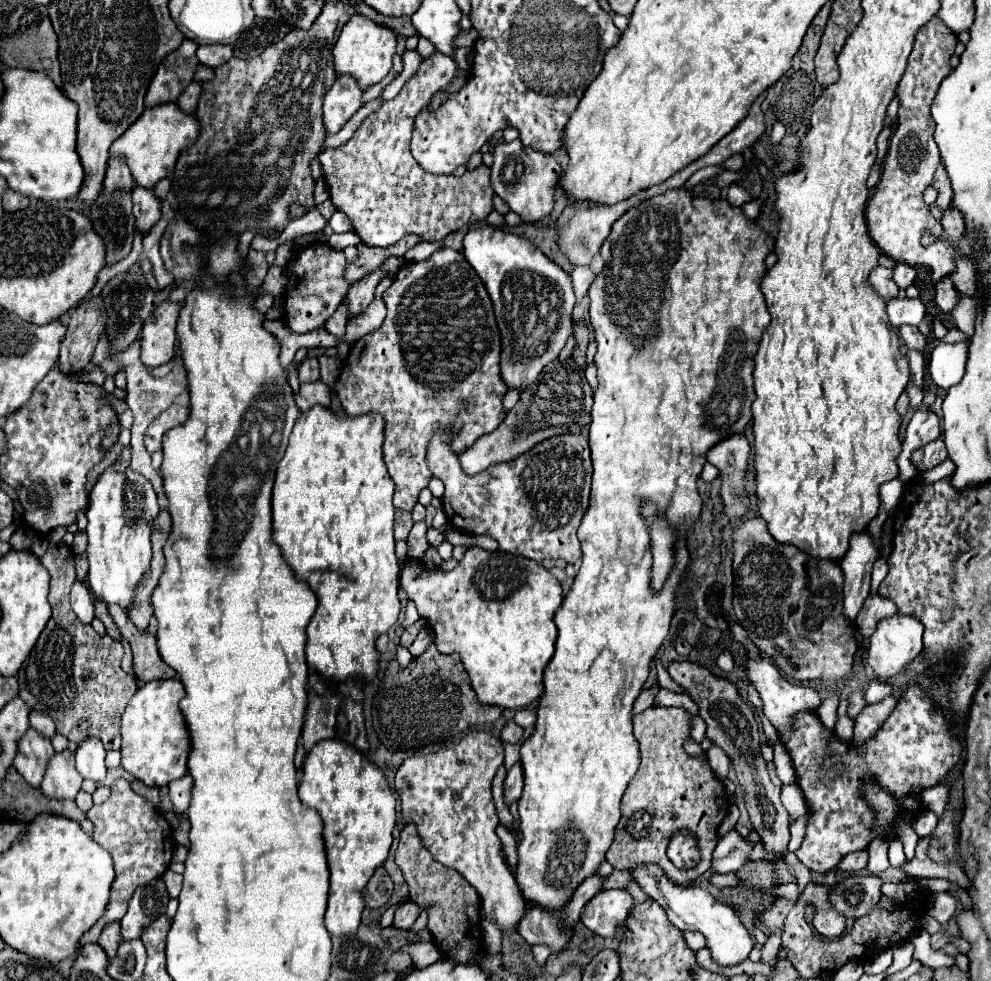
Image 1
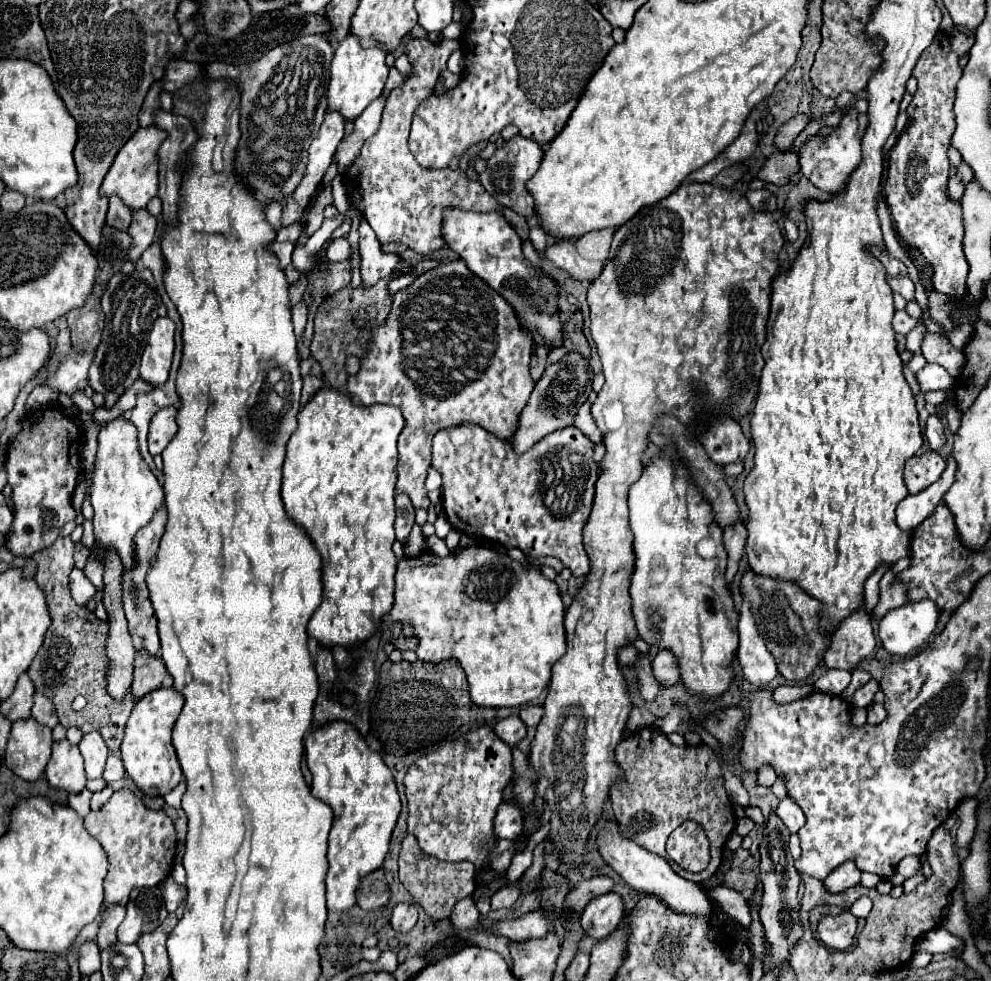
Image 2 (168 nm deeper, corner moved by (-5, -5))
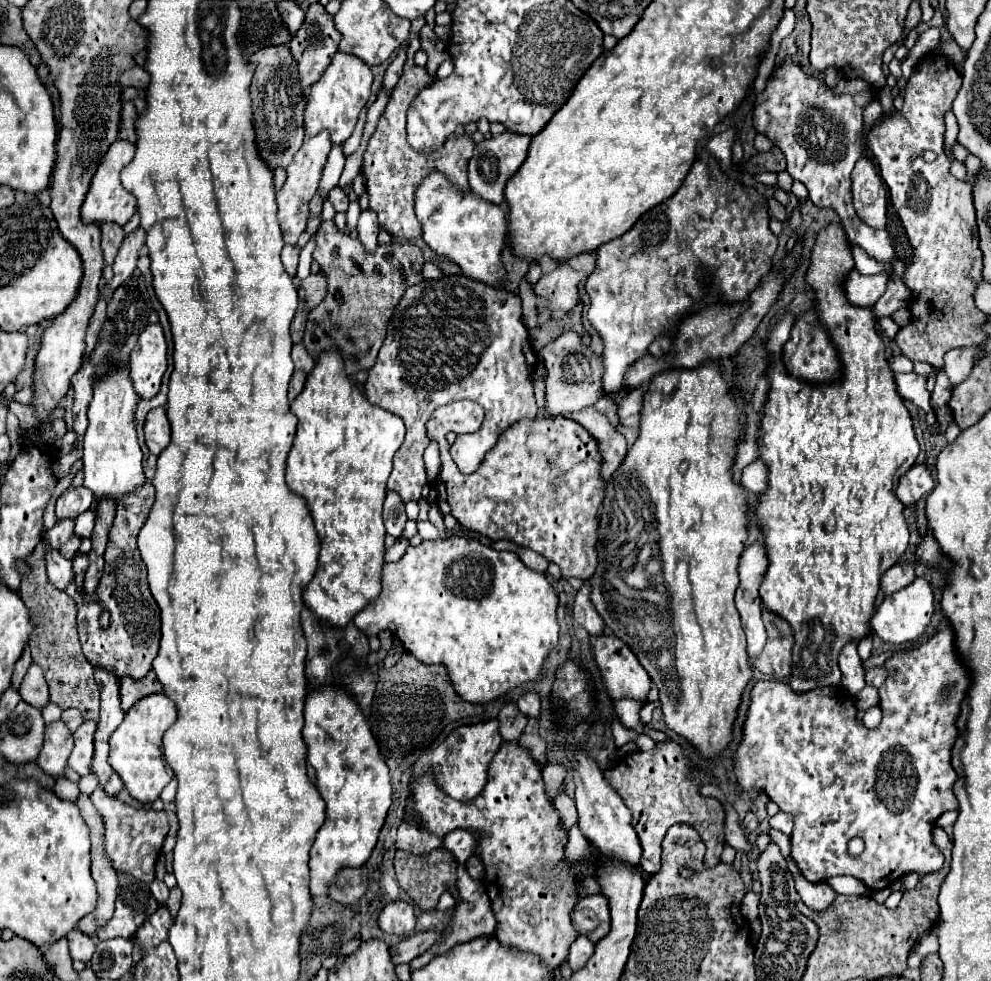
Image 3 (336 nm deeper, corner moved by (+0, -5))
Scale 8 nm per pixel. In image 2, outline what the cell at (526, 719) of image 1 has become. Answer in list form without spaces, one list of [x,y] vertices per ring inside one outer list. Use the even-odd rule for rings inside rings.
[[[538,705],[524,707],[524,709],[520,711],[520,719],[522,719],[528,727],[536,727],[536,725],[540,723],[540,719],[542,719],[542,707],[538,707]]]

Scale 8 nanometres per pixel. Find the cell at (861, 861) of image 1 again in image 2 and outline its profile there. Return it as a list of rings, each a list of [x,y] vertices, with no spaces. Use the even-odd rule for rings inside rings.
[[[848,861],[848,863],[842,863],[838,869],[834,869],[834,873],[830,873],[830,877],[824,879],[824,887],[832,893],[840,893],[848,887],[858,885],[860,875],[862,875],[862,871],[854,865],[854,861]]]

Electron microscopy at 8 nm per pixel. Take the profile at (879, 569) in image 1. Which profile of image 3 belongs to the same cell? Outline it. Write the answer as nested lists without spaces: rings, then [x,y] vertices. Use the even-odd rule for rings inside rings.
[[[917,577],[911,585],[907,585],[905,589],[893,593],[893,595],[887,595],[883,599],[883,603],[879,605],[877,613],[873,615],[871,619],[871,625],[873,625],[873,631],[885,641],[885,643],[891,643],[891,645],[903,645],[903,643],[909,643],[913,639],[917,639],[925,627],[929,625],[931,621],[931,615],[933,615],[935,607],[933,607],[933,591],[929,587],[929,583],[923,579],[923,577]]]

